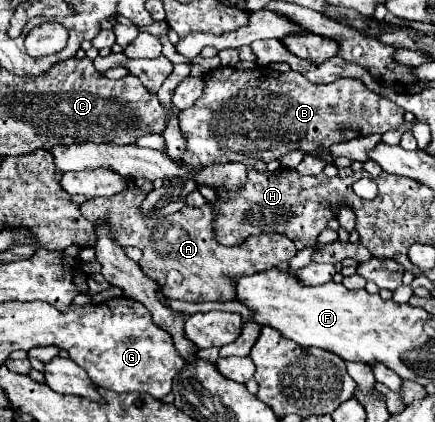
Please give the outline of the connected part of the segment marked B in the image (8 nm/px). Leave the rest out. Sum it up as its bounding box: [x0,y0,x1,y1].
[179,67,405,167]

